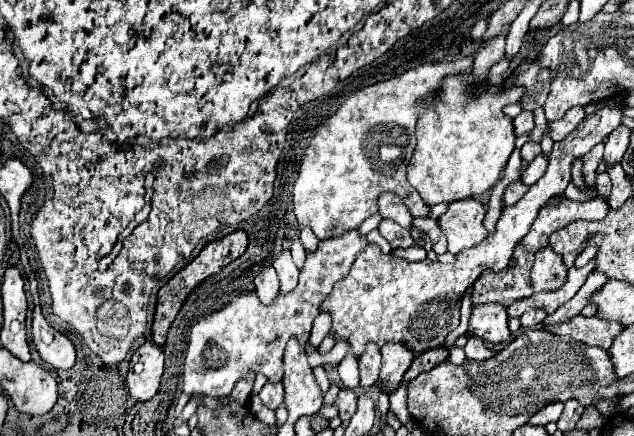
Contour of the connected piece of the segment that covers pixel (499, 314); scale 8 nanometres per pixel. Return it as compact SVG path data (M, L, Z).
M479 304L473 306L471 318L469 318L469 336L477 336L483 342L499 344L509 338L507 328L507 310L501 304Z

